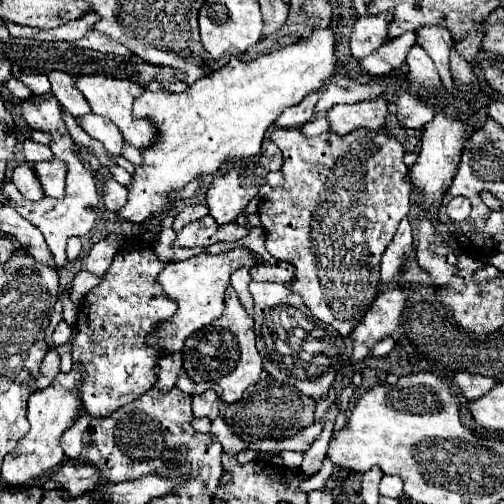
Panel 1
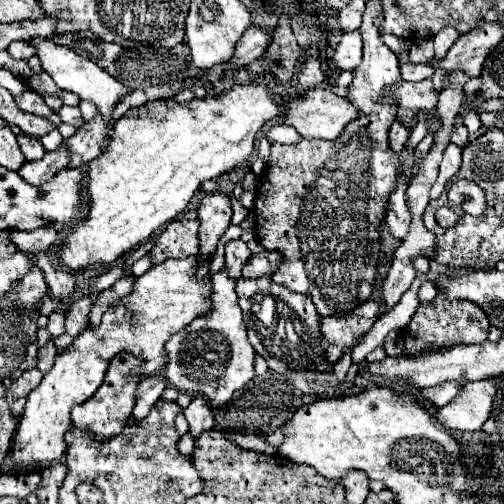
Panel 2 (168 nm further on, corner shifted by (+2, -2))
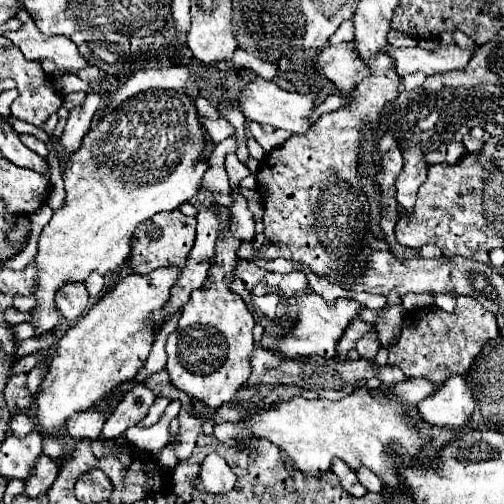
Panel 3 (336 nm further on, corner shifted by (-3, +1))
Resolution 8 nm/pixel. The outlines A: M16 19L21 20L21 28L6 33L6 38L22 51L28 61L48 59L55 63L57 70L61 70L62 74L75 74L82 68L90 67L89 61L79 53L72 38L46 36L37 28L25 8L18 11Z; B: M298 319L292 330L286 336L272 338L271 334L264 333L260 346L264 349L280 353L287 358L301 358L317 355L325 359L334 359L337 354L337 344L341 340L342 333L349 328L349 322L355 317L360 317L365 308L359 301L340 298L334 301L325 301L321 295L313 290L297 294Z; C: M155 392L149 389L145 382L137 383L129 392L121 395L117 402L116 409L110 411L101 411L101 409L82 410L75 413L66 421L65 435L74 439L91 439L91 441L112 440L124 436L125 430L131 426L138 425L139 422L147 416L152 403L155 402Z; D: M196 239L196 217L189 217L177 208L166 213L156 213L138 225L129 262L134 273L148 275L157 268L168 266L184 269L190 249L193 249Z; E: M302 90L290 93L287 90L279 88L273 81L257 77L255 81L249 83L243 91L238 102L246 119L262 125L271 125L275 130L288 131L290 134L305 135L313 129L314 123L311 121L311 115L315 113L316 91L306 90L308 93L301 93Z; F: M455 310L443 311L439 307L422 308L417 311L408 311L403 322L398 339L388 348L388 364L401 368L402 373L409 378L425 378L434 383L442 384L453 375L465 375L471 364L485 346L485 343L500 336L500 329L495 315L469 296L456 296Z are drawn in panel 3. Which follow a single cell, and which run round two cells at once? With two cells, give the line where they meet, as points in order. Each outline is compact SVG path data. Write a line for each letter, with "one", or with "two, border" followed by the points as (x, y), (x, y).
A: one
B: one
C: two, border (110, 412), (100, 431), (103, 438)
D: one
E: one
F: one

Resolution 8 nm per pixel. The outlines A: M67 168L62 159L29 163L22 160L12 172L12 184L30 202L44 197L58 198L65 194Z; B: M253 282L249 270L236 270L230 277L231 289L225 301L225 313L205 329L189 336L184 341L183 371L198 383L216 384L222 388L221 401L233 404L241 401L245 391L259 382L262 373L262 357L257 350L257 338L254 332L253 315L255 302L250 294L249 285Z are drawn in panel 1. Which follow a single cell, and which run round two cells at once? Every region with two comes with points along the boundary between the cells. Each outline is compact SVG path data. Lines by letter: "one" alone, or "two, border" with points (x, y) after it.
A: two, border (32, 164), (34, 176), (44, 196)
B: two, border (231, 289), (236, 294), (243, 308), (251, 316)

